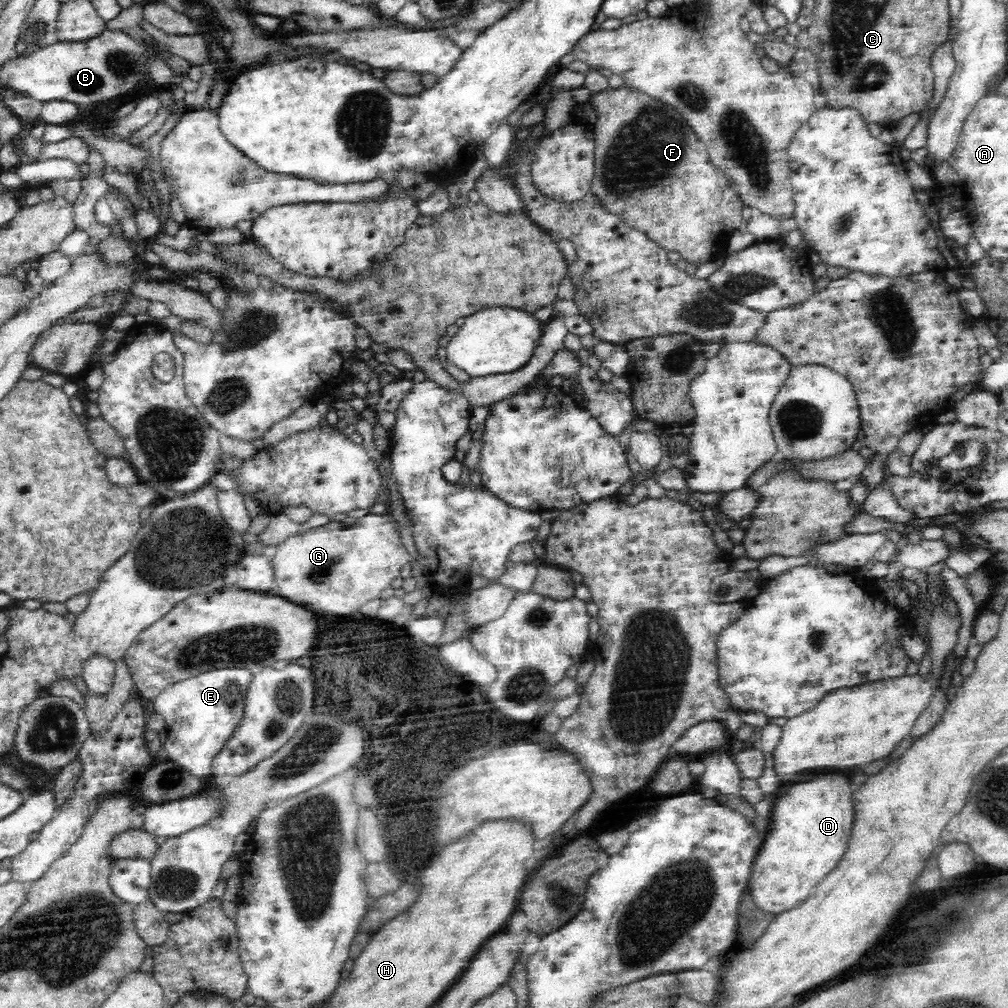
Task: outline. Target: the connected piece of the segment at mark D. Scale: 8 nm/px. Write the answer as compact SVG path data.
M818 774L778 789L770 828L756 855L749 878L749 894L756 907L777 915L802 904L815 892L818 883L830 874L846 852L854 804L850 780L844 774Z

